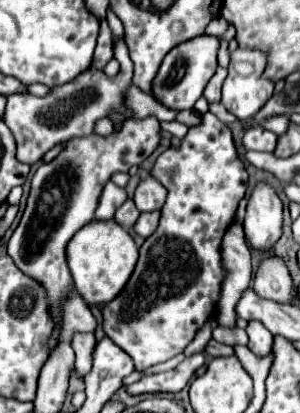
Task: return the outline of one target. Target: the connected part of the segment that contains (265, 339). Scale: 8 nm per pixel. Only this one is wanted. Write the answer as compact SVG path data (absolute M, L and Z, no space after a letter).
M248 321L248 327L246 327L246 333L248 333L248 349L256 355L256 357L266 357L272 349L272 335L270 331L266 331L266 327L258 321Z

